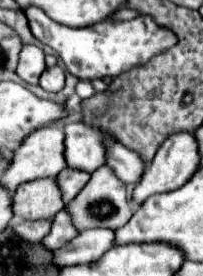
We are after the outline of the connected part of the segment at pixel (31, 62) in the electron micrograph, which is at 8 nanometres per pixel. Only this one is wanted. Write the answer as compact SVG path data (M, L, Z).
M25 45L21 47L19 63L17 63L17 75L31 85L39 83L39 75L45 69L45 55L39 47L35 45Z

